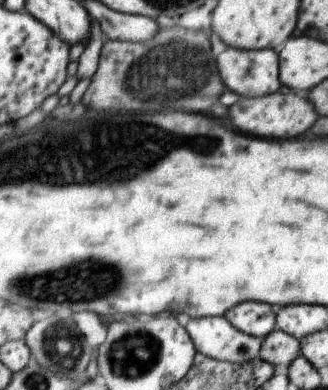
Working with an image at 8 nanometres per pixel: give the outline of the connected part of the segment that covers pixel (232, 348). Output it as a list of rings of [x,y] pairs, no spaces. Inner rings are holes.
[[[223,315],[190,318],[184,326],[197,353],[225,362],[249,362],[260,354],[261,339],[243,334]]]

